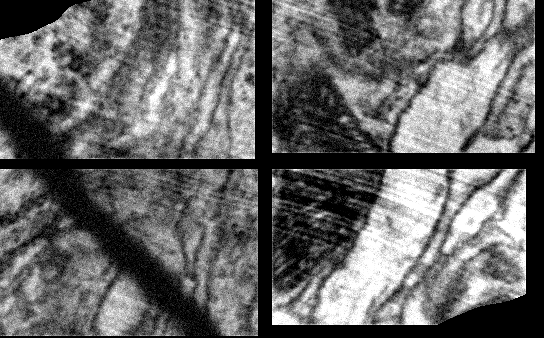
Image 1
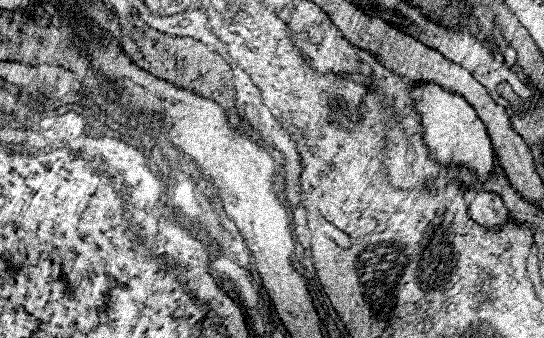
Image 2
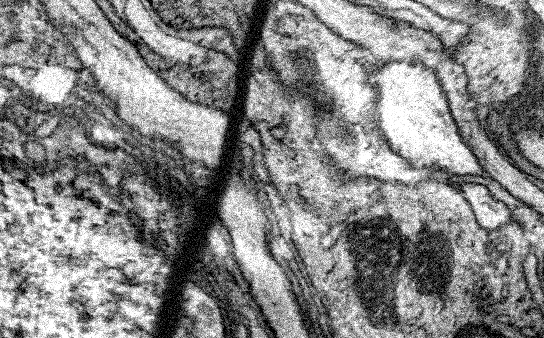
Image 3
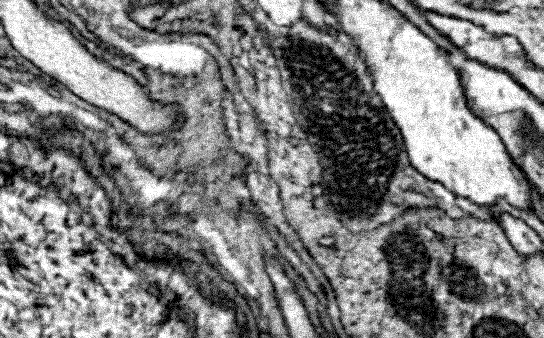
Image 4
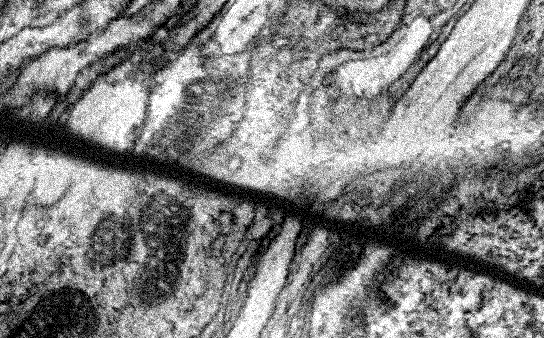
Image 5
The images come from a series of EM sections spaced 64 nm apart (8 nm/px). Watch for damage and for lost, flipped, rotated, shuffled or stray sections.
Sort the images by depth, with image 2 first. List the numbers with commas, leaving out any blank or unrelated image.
2, 3, 5, 4, 1

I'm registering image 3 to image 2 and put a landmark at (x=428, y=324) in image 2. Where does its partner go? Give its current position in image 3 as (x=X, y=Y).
(x=421, y=330)

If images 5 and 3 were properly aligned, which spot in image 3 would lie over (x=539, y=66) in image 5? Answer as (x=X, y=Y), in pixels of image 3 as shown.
(x=10, y=45)

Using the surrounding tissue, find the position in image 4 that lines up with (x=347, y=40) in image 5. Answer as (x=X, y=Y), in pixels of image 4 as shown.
(x=181, y=20)

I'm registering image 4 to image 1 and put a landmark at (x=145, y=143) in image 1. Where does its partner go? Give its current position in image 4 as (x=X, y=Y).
(x=197, y=226)

